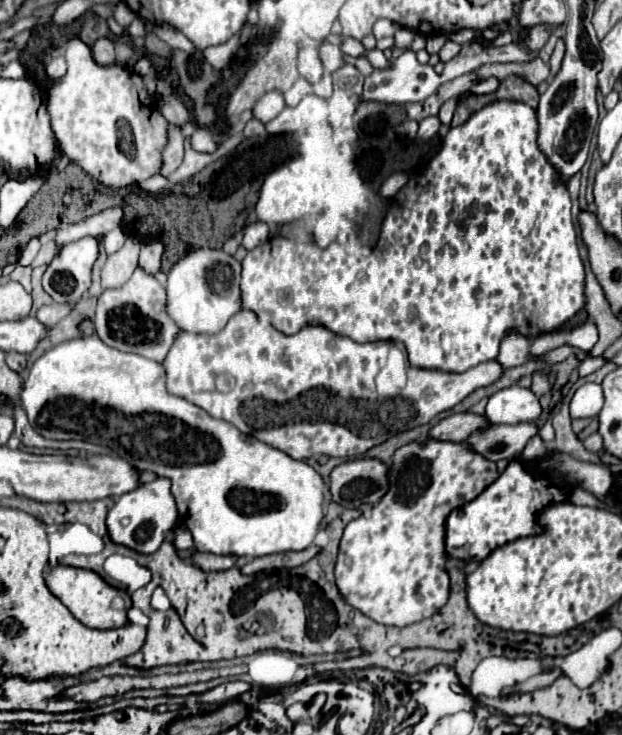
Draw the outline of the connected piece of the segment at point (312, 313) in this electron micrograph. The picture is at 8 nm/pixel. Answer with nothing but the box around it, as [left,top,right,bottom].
[240,102,584,372]

